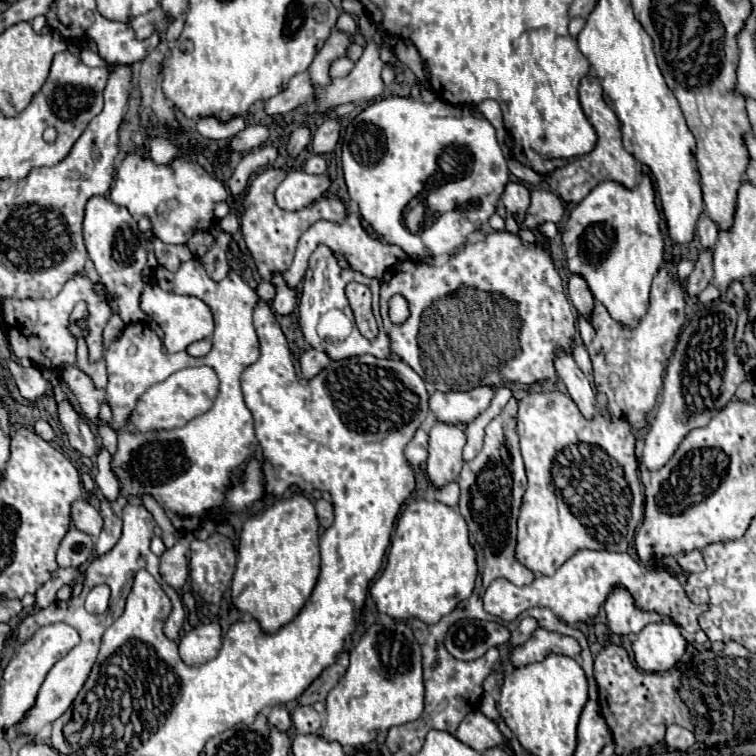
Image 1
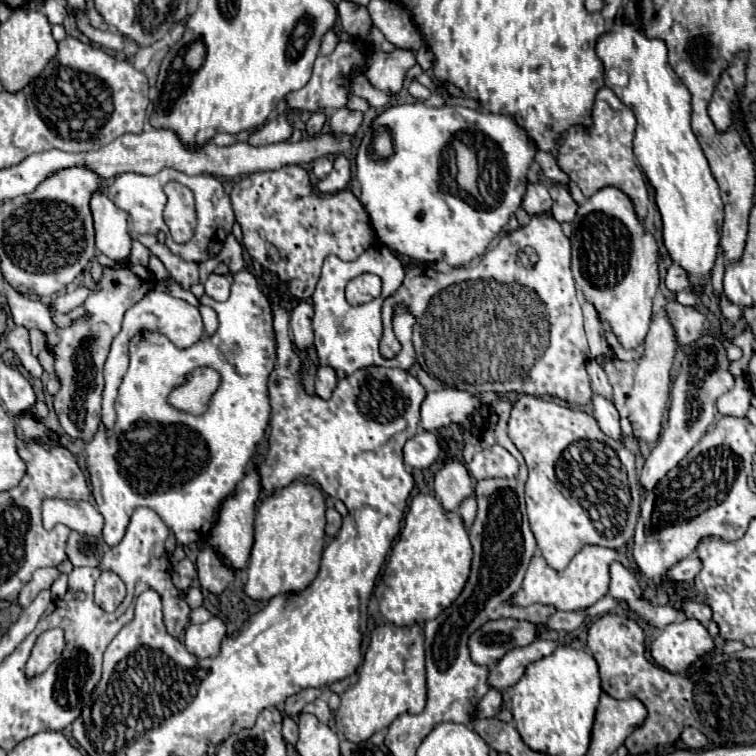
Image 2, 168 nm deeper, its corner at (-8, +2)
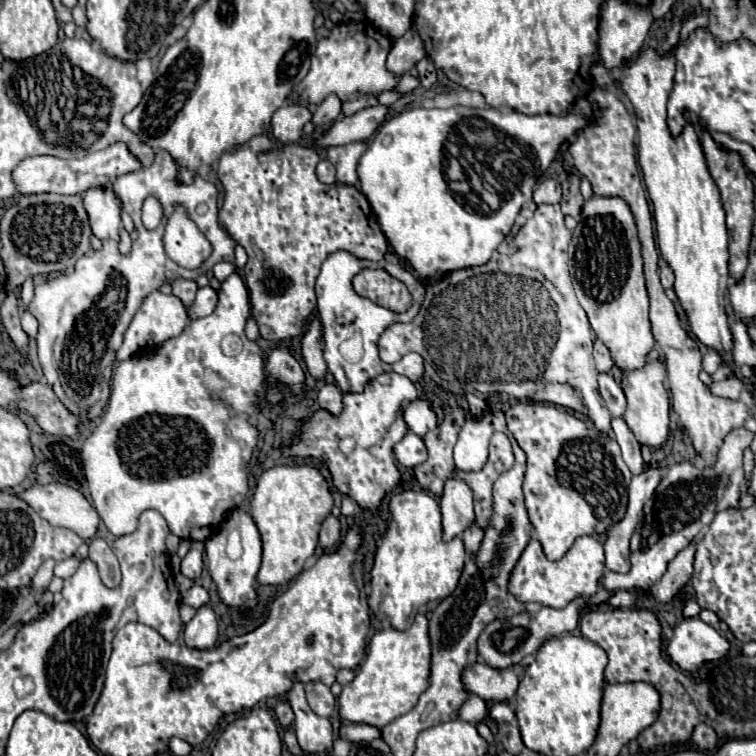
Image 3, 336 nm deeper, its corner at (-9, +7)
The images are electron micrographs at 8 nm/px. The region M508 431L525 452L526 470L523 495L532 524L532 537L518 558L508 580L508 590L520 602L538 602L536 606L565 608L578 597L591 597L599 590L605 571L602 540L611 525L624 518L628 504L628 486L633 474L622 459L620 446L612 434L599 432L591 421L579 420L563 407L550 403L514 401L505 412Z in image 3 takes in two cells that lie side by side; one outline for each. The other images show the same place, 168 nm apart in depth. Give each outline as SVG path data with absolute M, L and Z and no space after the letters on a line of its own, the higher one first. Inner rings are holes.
M514 401L505 412L505 419L508 431L514 434L518 447L525 452L523 495L533 528L532 534L540 541L546 558L551 561L560 560L579 536L605 539L611 525L624 518L628 486L633 478L612 434L603 434L591 421L579 420L567 409L550 403Z
M532 535L528 545L518 558L508 580L508 590L520 602L538 602L536 606L565 608L578 597L591 597L599 590L605 571L605 553L602 540L593 536L579 536L563 558L551 561L546 558L540 541Z

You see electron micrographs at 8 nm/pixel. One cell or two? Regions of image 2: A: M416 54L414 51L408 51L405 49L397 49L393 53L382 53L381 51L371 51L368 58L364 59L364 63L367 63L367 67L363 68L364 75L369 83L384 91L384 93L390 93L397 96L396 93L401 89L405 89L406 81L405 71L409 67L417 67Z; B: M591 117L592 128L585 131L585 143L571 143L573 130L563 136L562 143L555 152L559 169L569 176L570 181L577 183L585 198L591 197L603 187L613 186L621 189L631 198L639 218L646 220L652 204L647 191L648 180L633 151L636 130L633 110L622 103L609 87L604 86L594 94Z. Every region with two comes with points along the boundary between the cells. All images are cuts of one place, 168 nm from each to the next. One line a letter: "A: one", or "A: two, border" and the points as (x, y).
A: one
B: one

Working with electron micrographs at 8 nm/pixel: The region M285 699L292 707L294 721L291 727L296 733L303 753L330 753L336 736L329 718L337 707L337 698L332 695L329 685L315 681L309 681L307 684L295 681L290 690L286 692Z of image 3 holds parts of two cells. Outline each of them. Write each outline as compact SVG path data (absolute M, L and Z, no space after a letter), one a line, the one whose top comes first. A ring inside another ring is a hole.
M295 681L286 692L286 701L294 713L291 724L303 753L330 753L335 734L331 720L312 712L305 698L305 684Z
M309 681L305 684L305 698L312 712L329 719L337 707L337 698L330 687L322 682Z

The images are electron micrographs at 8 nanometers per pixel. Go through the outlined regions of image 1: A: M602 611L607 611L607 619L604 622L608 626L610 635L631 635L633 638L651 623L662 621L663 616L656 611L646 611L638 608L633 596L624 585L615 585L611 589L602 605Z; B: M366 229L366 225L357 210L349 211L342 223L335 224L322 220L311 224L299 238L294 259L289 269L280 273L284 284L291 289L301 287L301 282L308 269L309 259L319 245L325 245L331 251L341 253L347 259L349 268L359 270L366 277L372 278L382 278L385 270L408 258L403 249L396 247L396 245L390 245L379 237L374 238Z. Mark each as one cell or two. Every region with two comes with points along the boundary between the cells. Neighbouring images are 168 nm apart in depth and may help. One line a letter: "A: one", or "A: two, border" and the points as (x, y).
A: one
B: one

